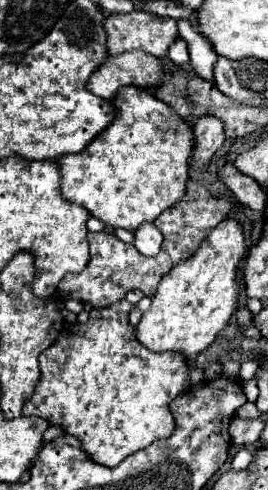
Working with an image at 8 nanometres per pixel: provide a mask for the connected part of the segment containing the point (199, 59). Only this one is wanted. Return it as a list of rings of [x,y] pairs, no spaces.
[[[178,20],[178,32],[180,38],[188,44],[190,64],[196,76],[200,76],[206,82],[214,82],[214,62],[218,60],[218,54],[214,54],[210,40],[206,40],[206,36],[200,36],[190,24],[190,20]]]

